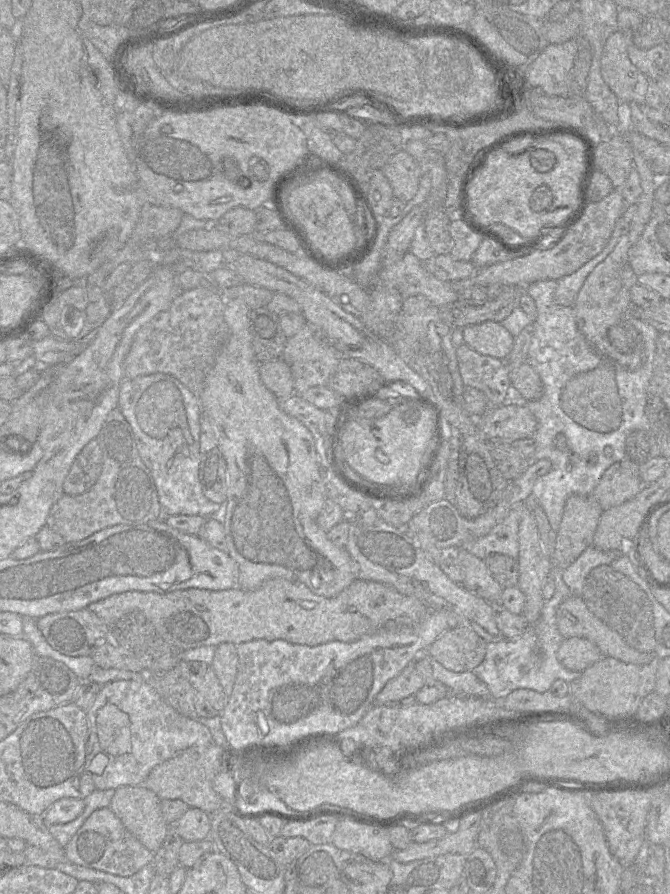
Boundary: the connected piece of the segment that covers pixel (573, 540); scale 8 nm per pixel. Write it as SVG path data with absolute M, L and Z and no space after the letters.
M571 495L567 498L559 529L556 531L555 548L550 556L551 569L560 570L570 566L580 554L592 545L602 509L591 496Z

